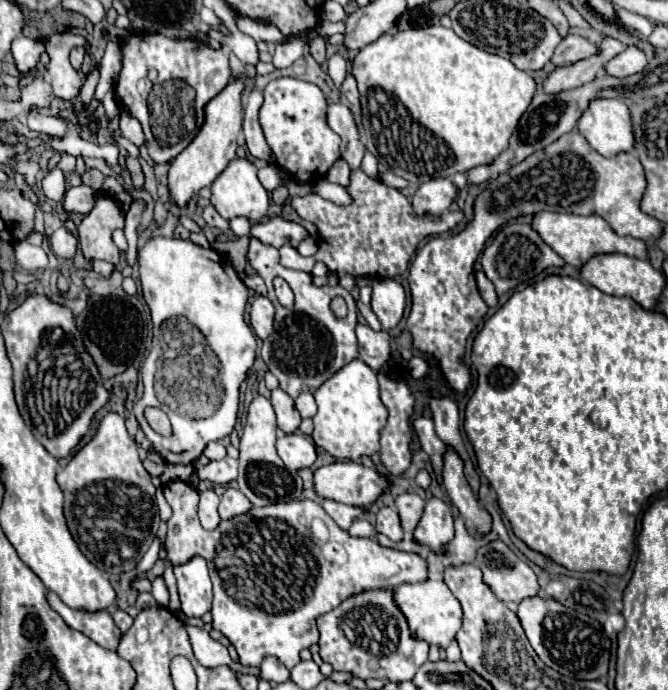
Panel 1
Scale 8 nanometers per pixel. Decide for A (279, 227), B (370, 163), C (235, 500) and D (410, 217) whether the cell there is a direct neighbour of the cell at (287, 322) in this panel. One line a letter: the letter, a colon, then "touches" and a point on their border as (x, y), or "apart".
A: touches (262, 242)
B: apart
C: apart
D: touches (294, 269)

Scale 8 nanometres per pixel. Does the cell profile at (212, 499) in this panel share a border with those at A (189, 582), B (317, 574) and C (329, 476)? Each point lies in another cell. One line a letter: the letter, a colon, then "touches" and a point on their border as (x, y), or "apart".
A: apart
B: touches (199, 519)
C: apart

